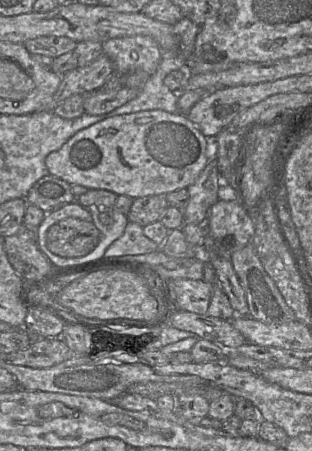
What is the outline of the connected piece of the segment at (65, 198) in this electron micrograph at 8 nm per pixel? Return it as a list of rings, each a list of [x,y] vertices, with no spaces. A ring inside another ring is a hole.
[[[51,174],[39,179],[28,191],[26,201],[40,208],[44,213],[50,213],[59,205],[74,202],[70,184]]]

